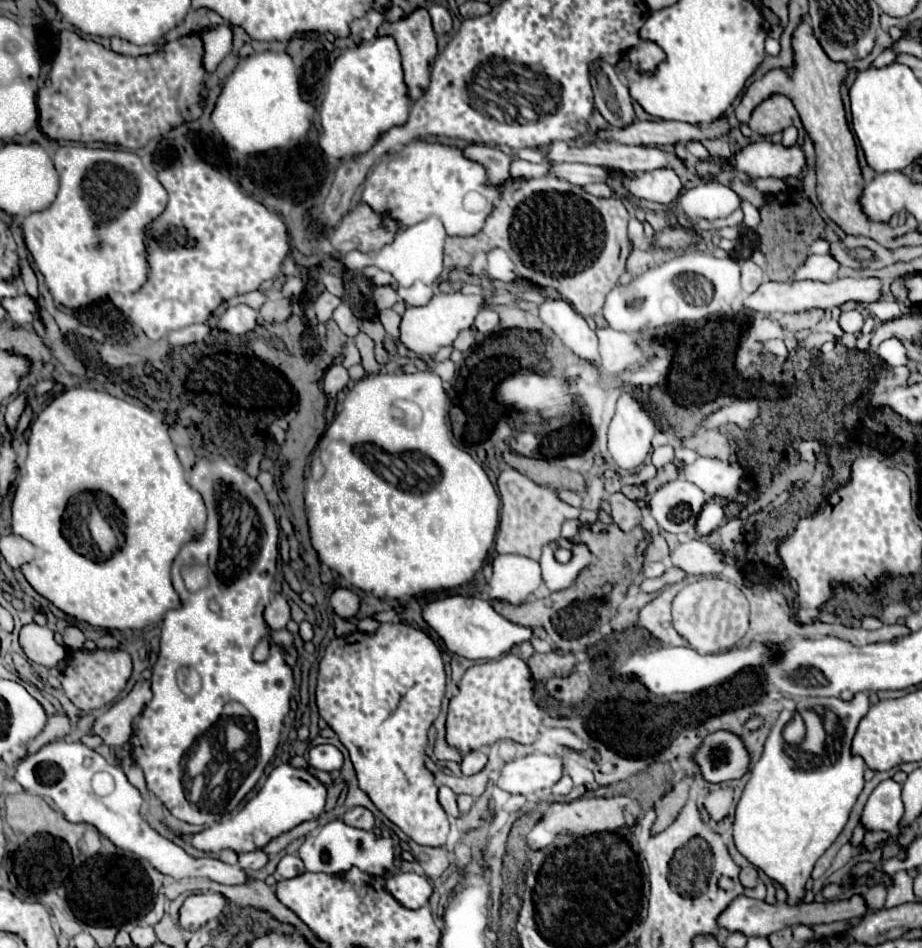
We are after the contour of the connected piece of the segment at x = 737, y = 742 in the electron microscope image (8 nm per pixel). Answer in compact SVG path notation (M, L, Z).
M718 729L714 733L708 733L704 737L704 743L712 749L712 753L716 755L716 761L718 759L722 761L724 781L740 779L748 771L752 757L740 735L726 729Z

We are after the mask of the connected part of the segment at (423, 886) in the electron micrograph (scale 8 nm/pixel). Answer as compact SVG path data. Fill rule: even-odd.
M396 873L386 879L386 889L408 909L426 905L432 895L432 883L418 873Z

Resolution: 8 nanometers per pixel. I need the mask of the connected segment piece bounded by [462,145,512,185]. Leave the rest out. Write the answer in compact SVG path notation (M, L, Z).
M466 145L462 149L464 157L468 157L470 161L476 161L480 165L484 165L486 173L488 173L488 181L494 185L504 183L506 179L510 179L510 159L512 155L506 155L500 149L488 147L488 145Z

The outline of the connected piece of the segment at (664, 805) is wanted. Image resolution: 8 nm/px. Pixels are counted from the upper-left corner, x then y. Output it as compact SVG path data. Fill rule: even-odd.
M680 783L676 787L672 787L672 791L668 791L658 803L656 803L656 813L658 813L658 819L654 823L654 833L662 831L664 827L668 827L678 811L682 809L682 805L686 803L686 797L688 797L688 785Z

